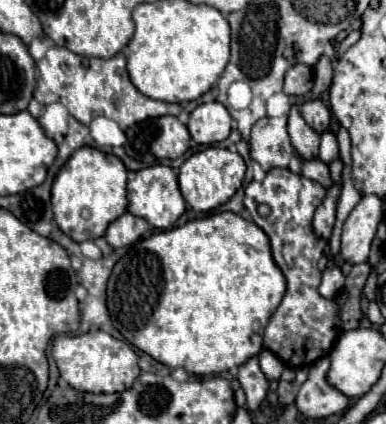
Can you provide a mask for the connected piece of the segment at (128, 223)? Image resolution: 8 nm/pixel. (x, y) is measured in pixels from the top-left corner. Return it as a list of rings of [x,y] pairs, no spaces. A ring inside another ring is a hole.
[[[125,212],[115,222],[109,224],[105,238],[107,238],[107,242],[109,242],[111,248],[121,248],[121,246],[129,246],[129,244],[137,242],[149,230],[151,228],[149,228],[149,224],[143,218],[137,218],[133,214]]]

